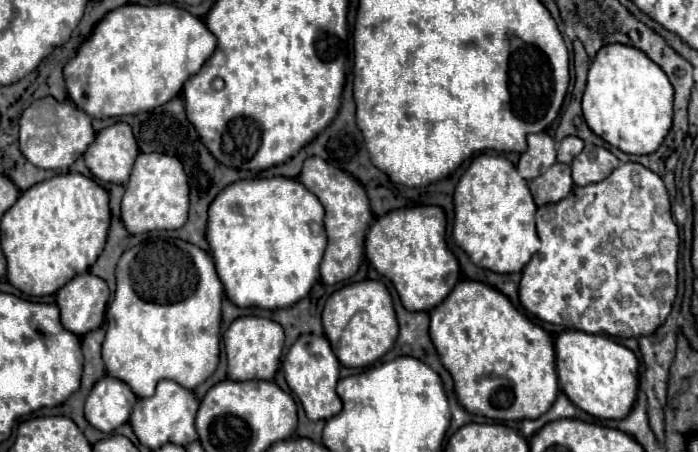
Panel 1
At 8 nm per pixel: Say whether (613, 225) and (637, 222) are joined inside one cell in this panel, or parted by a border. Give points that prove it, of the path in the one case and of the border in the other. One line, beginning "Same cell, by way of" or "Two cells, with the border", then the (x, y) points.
Same cell, by way of (617, 225), (626, 212), (634, 209)

